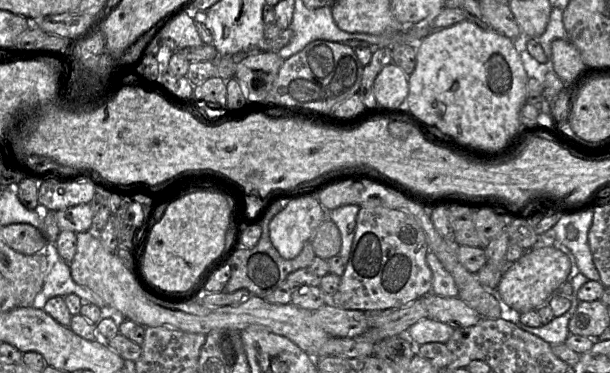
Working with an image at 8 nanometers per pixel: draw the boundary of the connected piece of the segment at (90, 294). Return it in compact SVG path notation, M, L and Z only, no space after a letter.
M47 241L45 255L48 261L47 275L41 291L48 299L55 296L65 297L73 293L83 302L90 302L102 310L108 310L107 304L98 294L73 280L70 264L60 257L54 242Z

